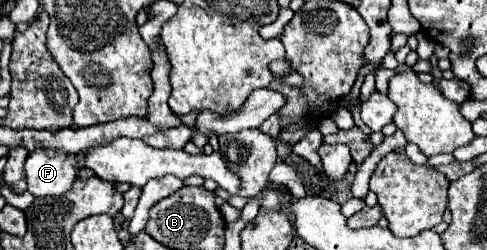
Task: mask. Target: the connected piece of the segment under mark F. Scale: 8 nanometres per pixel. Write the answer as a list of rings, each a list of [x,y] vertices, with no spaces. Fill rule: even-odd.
[[[31,151],[25,161],[25,171],[27,191],[35,197],[47,197],[67,193],[81,167],[67,163],[67,153],[63,151]]]

